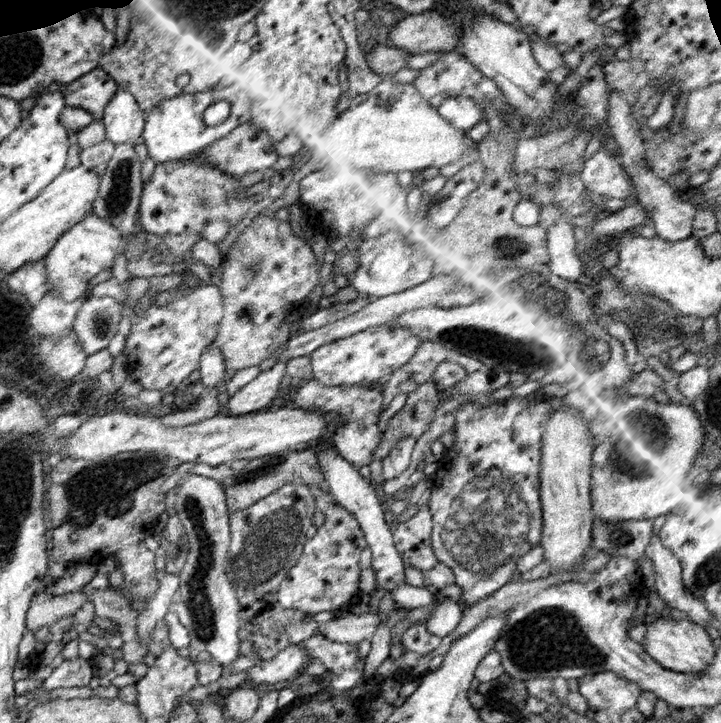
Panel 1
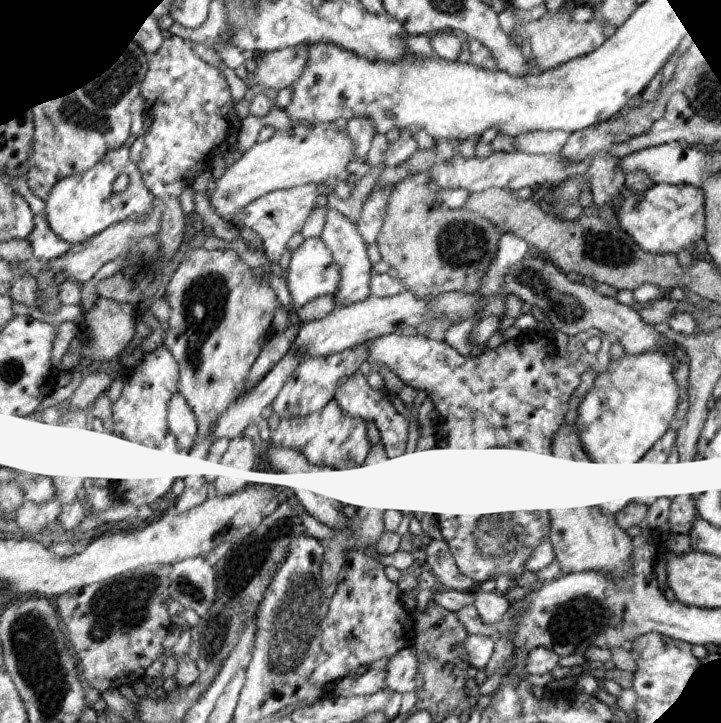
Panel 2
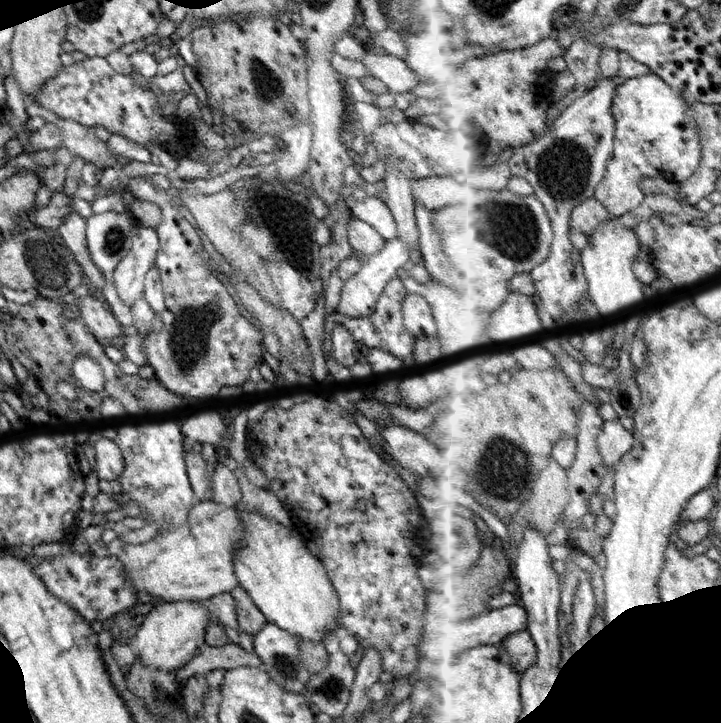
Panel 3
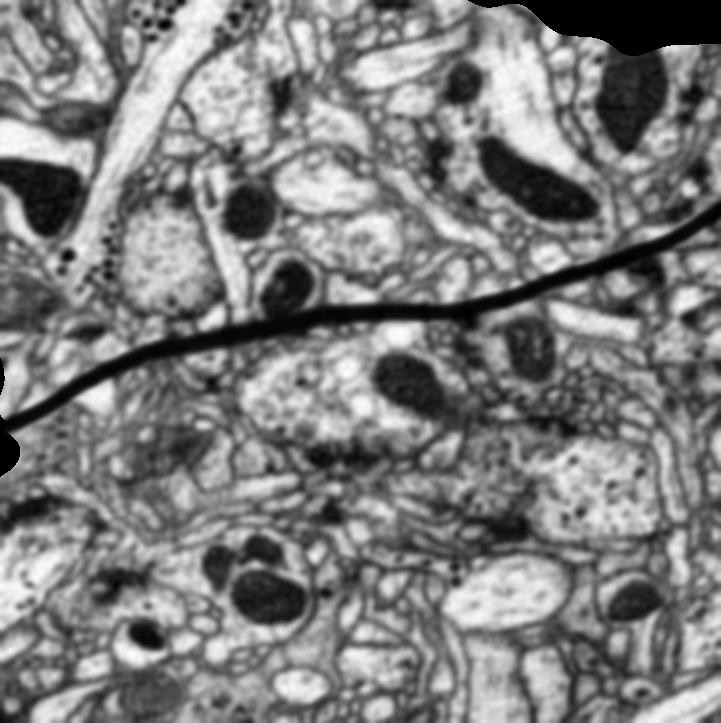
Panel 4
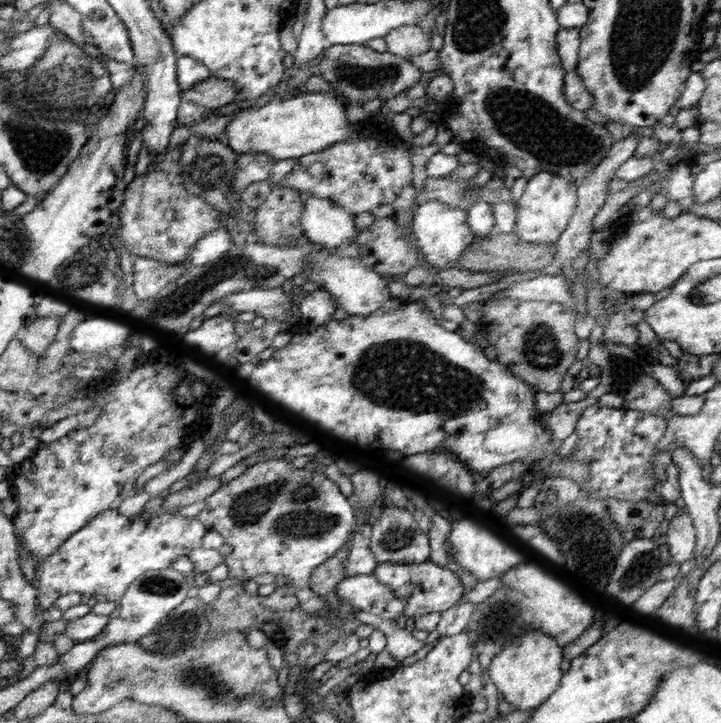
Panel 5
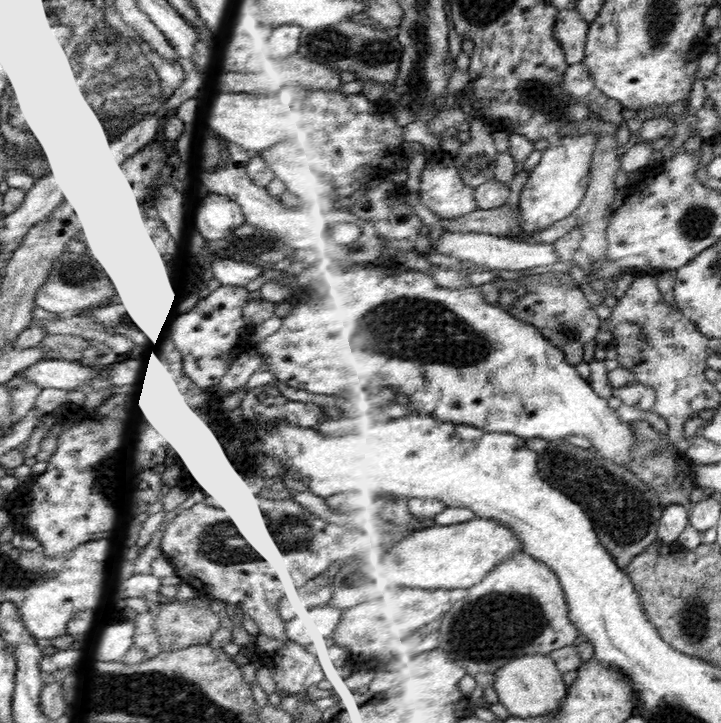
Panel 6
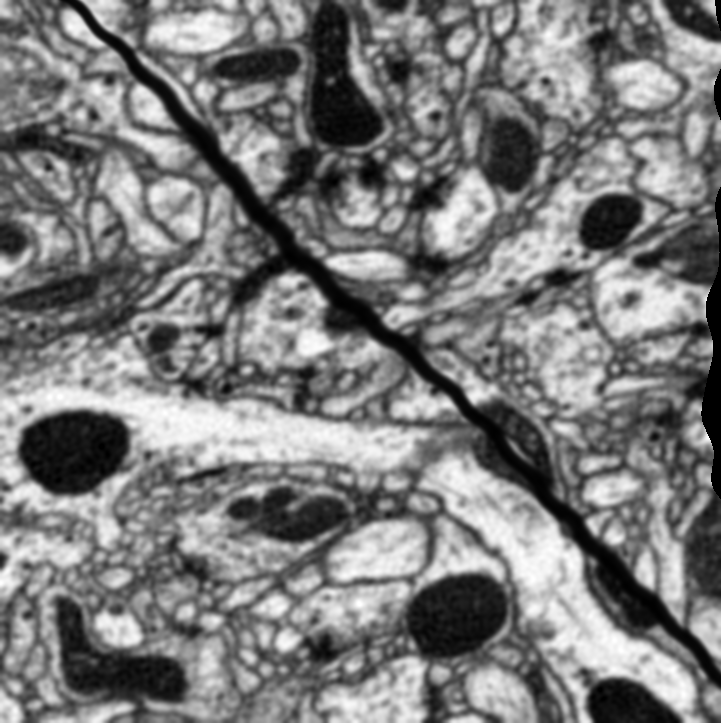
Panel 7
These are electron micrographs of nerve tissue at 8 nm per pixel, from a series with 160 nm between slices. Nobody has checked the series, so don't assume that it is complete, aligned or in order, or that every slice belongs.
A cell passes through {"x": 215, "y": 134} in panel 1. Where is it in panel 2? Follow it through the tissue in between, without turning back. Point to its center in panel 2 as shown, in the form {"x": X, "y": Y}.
{"x": 80, "y": 207}

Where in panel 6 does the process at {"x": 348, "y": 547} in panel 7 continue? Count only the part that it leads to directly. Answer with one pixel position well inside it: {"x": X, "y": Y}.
{"x": 455, "y": 557}

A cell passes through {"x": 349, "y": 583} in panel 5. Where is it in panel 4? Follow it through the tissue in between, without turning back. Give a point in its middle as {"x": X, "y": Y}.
{"x": 372, "y": 670}

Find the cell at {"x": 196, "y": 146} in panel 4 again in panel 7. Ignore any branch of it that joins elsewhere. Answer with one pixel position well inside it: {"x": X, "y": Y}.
{"x": 246, "y": 98}

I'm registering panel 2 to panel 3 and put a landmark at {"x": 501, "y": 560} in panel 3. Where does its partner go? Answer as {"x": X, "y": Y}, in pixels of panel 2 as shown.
{"x": 556, "y": 235}

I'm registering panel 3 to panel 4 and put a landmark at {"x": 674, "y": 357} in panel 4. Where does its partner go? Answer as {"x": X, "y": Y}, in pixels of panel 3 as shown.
{"x": 527, "y": 621}

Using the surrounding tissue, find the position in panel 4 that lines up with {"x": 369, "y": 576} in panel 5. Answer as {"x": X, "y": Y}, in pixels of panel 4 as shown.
{"x": 344, "y": 652}

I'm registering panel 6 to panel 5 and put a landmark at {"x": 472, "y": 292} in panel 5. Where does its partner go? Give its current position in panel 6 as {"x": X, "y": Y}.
{"x": 488, "y": 255}

